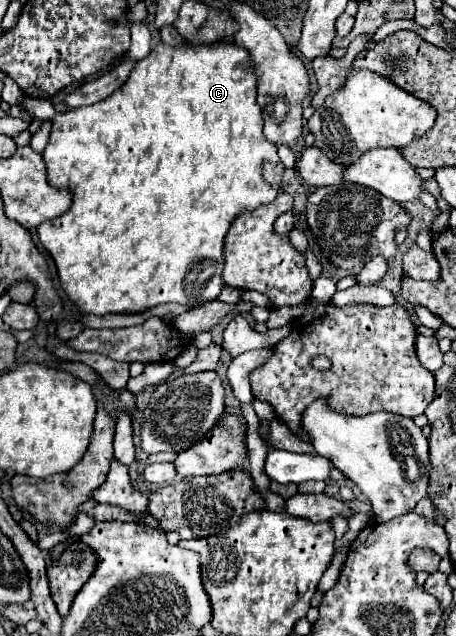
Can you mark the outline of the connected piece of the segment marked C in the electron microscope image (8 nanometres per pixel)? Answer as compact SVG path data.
M159 43L153 49L153 53L149 53L145 59L137 63L129 79L113 95L109 95L107 99L95 105L77 107L73 111L55 111L49 99L23 97L17 103L17 107L21 107L33 119L51 121L49 141L43 149L47 179L49 179L49 185L55 189L67 189L69 193L73 191L69 211L65 211L57 219L41 223L37 227L37 235L41 245L51 253L57 265L61 289L67 293L67 297L77 305L77 309L83 315L103 317L109 313L143 313L161 303L181 303L181 305L197 307L205 301L215 301L219 297L223 289L221 273L225 265L223 241L231 227L231 221L247 209L255 209L263 203L271 203L281 189L281 177L285 171L283 163L277 157L277 147L271 141L267 141L263 135L263 113L261 113L261 107L255 103L257 79L249 63L251 59L247 51L233 43L215 43L215 45L185 43L185 47L169 47L165 43Z

